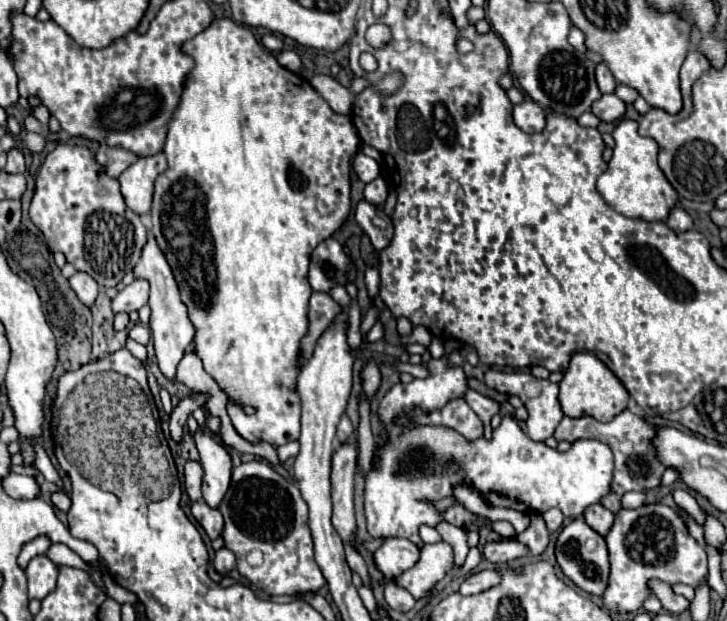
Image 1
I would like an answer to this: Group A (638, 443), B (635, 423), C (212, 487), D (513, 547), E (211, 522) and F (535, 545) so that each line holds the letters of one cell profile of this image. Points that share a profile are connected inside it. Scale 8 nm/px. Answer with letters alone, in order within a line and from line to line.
A B
C
D
E
F

